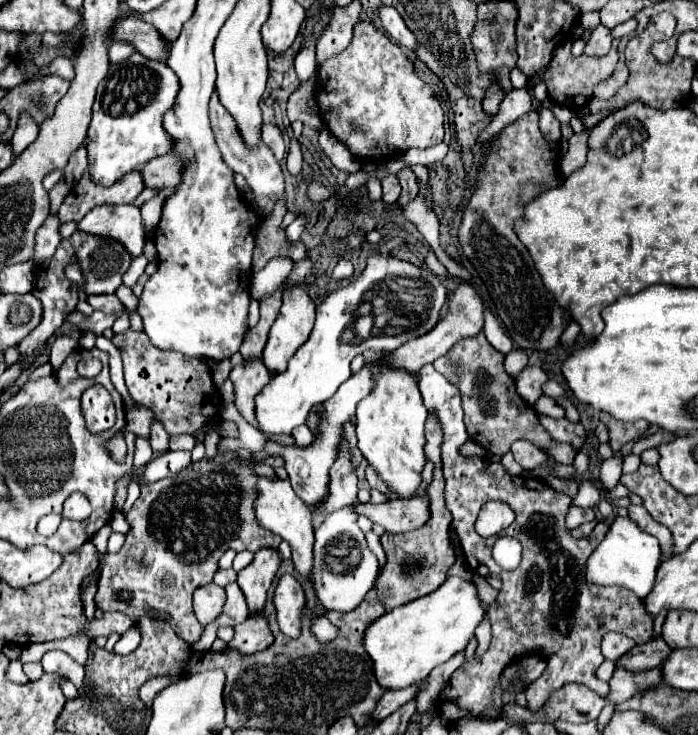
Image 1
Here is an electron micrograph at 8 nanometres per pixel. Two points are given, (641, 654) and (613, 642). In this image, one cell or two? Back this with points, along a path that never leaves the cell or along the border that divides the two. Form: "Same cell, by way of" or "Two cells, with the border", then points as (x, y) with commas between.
Two cells, with the border (616, 662), (618, 662), (622, 658), (622, 655), (626, 655), (626, 653), (629, 653), (630, 649), (633, 649), (637, 644)

